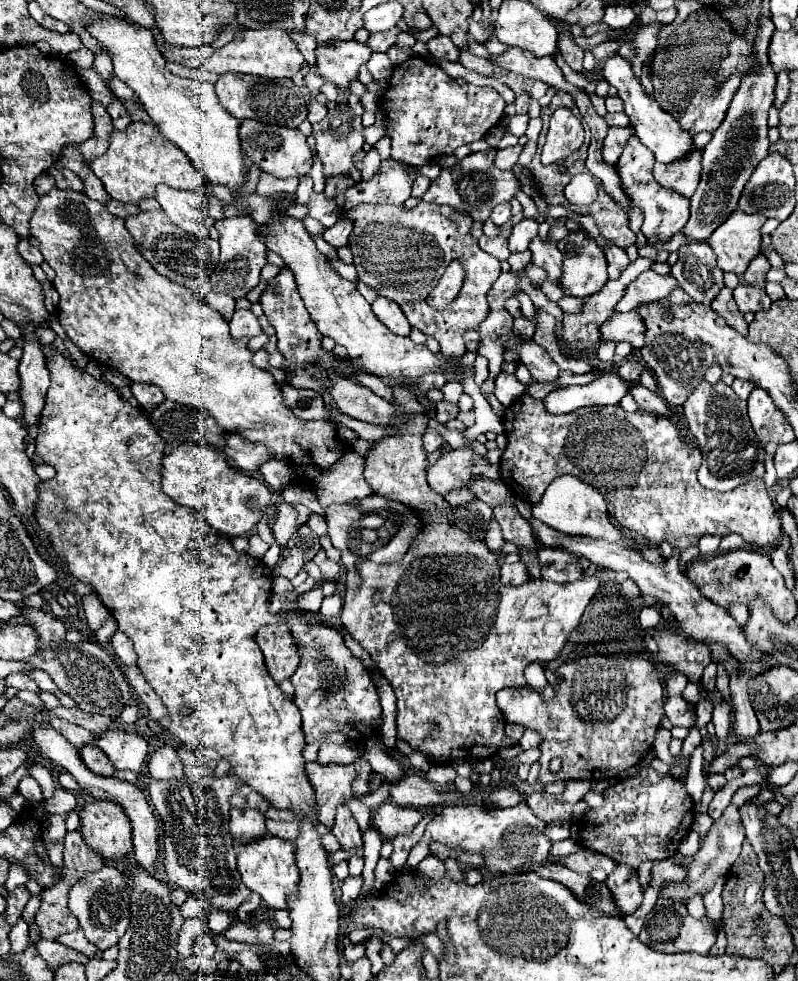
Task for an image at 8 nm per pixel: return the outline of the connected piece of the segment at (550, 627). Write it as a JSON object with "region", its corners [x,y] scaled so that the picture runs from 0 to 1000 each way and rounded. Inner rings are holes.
{"region":[[[504,391],[491,393],[491,402],[491,414],[516,420],[516,424],[506,426],[504,422],[491,422],[486,436],[491,436],[496,442],[466,451],[456,467],[456,487],[466,495],[469,504],[516,514],[516,518],[534,522],[536,542],[531,542],[531,546],[516,555],[511,567],[496,575],[446,575],[454,587],[454,597],[446,601],[434,601],[429,636],[464,667],[476,687],[491,699],[496,707],[496,738],[501,754],[534,767],[539,773],[544,773],[541,777],[612,773],[627,762],[642,758],[642,754],[637,754],[632,748],[634,734],[629,728],[624,728],[619,707],[634,699],[657,699],[657,681],[664,675],[682,675],[702,669],[714,644],[724,638],[732,620],[747,606],[752,591],[747,587],[729,587],[727,591],[702,595],[674,589],[652,597],[632,597],[622,587],[622,565],[614,563],[609,555],[596,555],[596,550],[586,550],[581,542],[566,538],[566,530],[551,522],[564,518],[561,512],[534,491],[534,459],[529,455],[529,442],[536,432],[536,424],[531,422],[524,406],[511,393]],[[471,601],[479,601],[481,610],[479,614],[466,616]],[[539,736],[549,738],[544,746],[539,744]]]}

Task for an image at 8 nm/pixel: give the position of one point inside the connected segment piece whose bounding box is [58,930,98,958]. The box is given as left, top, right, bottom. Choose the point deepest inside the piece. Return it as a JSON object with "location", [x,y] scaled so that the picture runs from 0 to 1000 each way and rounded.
{"location":[94,958]}

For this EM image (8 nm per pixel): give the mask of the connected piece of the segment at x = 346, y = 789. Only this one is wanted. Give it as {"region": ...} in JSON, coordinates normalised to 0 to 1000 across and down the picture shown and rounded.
{"region":[[[386,777],[383,789],[386,789],[386,795],[393,803],[396,832],[404,840],[416,844],[421,824],[436,822],[436,818],[446,813],[446,809],[441,807],[441,797],[446,795],[449,789],[441,779],[436,779],[436,781],[424,781],[424,779],[401,781],[398,777]]]}

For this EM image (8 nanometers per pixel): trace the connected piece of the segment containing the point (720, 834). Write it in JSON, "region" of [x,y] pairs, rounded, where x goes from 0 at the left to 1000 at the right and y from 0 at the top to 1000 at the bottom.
{"region":[[[912,820],[912,824],[907,826],[905,834],[897,836],[897,840],[895,840],[895,842],[890,844],[890,848],[882,852],[880,862],[877,862],[877,866],[870,871],[867,881],[857,883],[857,885],[862,887],[862,899],[865,899],[865,905],[862,905],[862,907],[852,907],[852,903],[832,905],[832,907],[830,907],[830,913],[850,915],[850,917],[855,917],[855,919],[860,922],[862,915],[865,915],[867,911],[882,911],[882,909],[887,907],[887,903],[892,903],[895,895],[910,891],[912,885],[922,879],[922,875],[927,873],[927,864],[930,864],[932,854],[935,854],[935,852],[932,852],[932,842],[930,842],[930,836],[927,836],[925,822]]]}

